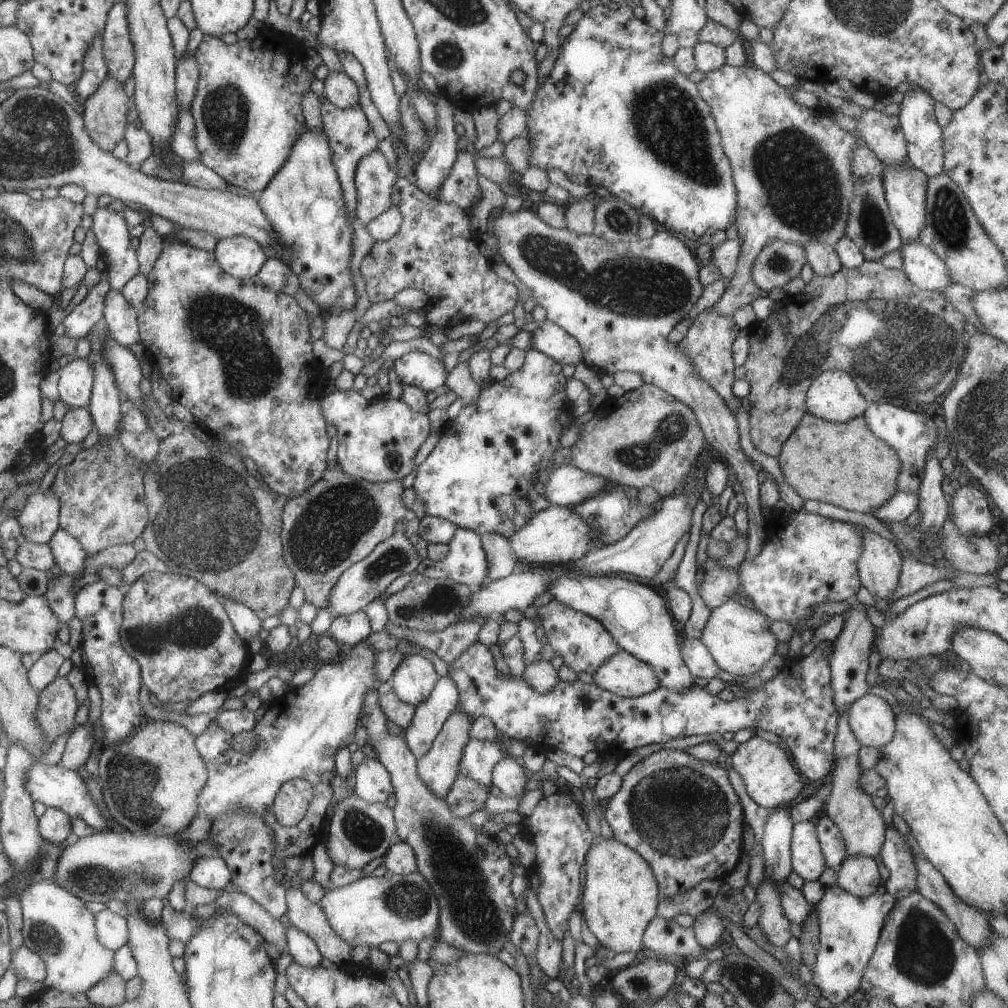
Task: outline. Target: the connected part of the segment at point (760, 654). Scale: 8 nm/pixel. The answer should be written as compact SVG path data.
M730 599L722 606L711 610L708 622L702 631L701 641L712 654L718 668L738 675L743 680L760 672L764 664L776 654L779 641L770 629L771 622L758 609L747 608L744 604Z

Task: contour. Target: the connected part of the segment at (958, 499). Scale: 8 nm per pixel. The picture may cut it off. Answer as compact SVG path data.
M969 485L962 486L954 492L953 501L953 522L964 536L986 536L992 533L998 514L988 504L988 498L982 490Z

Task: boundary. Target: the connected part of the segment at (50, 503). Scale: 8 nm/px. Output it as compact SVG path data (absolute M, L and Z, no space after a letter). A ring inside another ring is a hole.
M50 488L32 493L17 518L25 540L48 544L54 532L60 529L60 508L60 502Z

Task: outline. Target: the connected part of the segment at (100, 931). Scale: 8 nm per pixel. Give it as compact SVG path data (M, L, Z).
M106 909L94 914L96 936L102 946L116 951L128 943L127 918Z

